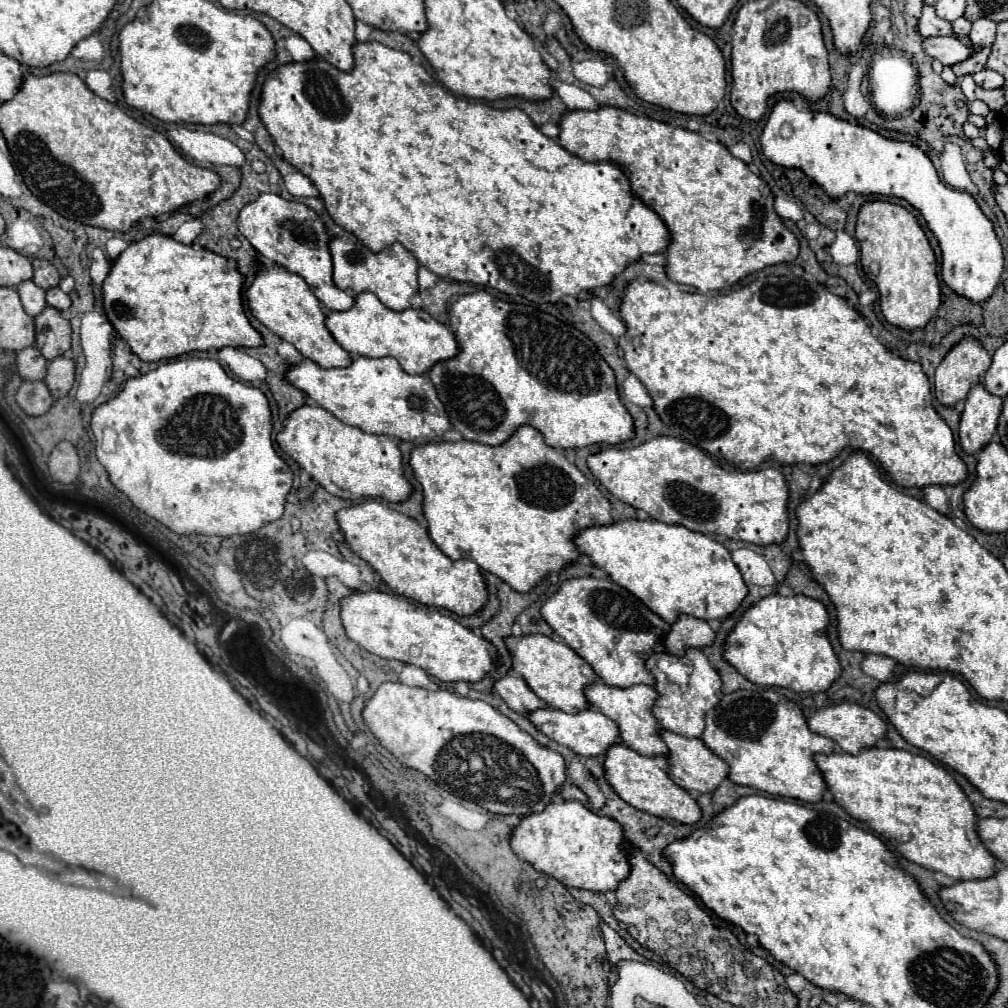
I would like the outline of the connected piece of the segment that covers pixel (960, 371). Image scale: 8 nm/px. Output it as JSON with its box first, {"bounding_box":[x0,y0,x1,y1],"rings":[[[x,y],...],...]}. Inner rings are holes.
{"bounding_box":[936,337,992,407],"rings":[[[970,337],[960,341],[936,369],[936,399],[944,407],[954,407],[958,401],[964,401],[970,387],[982,381],[990,361],[992,357],[978,341]]]}

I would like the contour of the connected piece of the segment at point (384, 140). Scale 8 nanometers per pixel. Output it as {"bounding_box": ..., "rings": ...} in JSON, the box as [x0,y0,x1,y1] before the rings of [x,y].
{"bounding_box":[258,41,670,303],"rings":[[[378,41],[354,43],[352,71],[330,67],[330,63],[322,57],[314,57],[306,63],[286,63],[276,67],[266,75],[262,85],[258,113],[270,137],[282,149],[282,157],[314,183],[314,187],[320,191],[326,211],[340,227],[362,239],[364,245],[374,253],[400,241],[422,267],[430,269],[438,277],[492,287],[506,295],[522,295],[534,303],[558,303],[564,295],[578,297],[582,291],[590,293],[590,289],[606,287],[618,273],[626,269],[630,261],[638,261],[644,253],[664,253],[670,243],[664,221],[632,195],[630,181],[618,165],[610,161],[584,161],[572,155],[558,145],[558,141],[540,133],[540,129],[522,109],[494,109],[490,105],[468,101],[450,93],[444,85],[434,83],[432,75],[422,65],[412,63],[408,53],[388,49]]]}

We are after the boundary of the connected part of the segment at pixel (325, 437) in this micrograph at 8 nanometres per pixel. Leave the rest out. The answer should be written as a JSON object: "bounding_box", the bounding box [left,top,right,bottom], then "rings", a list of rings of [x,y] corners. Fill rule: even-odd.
{"bounding_box":[276,405,410,503],"rings":[[[302,405],[284,421],[284,429],[276,435],[280,449],[290,455],[318,485],[328,493],[344,499],[382,499],[400,503],[410,495],[410,483],[402,471],[402,453],[398,443],[386,435],[364,433],[346,425],[322,407]]]}

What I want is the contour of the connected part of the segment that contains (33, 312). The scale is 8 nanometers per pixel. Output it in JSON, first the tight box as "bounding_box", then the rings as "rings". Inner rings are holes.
{"bounding_box":[18,281,46,317],"rings":[[[24,281],[24,283],[20,283],[20,291],[18,291],[18,295],[20,295],[20,299],[22,299],[24,311],[26,311],[30,317],[36,317],[38,313],[44,311],[44,307],[46,307],[44,289],[40,289],[38,285],[34,285],[32,281]]]}

